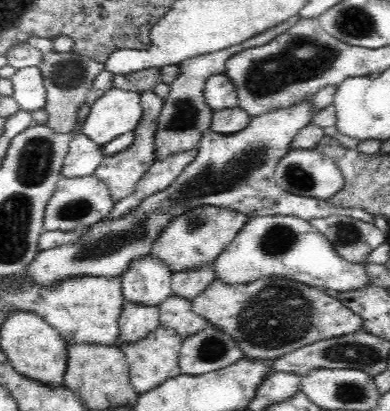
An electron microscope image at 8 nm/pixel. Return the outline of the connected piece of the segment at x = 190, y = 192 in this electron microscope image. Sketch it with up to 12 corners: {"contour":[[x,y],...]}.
{"contour":[[308,98],[201,138],[167,190],[22,272],[37,286],[122,276],[199,207],[306,221],[365,210],[297,198],[274,170],[310,124]]}

